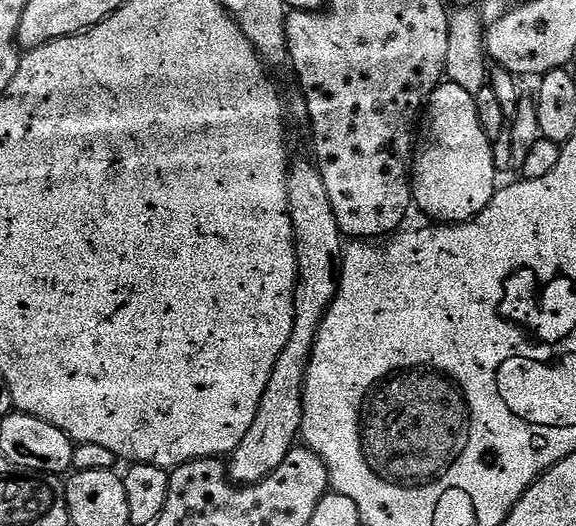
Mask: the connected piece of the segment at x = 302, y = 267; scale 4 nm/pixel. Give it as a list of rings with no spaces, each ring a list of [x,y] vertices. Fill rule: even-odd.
[[[300,158],[291,163],[288,171],[288,215],[292,221],[292,231],[296,237],[296,295],[294,296],[294,328],[290,332],[290,340],[286,340],[286,348],[282,348],[282,356],[278,356],[278,364],[274,364],[274,372],[270,372],[270,384],[266,384],[266,392],[262,392],[262,400],[258,404],[258,416],[254,416],[254,424],[250,424],[250,432],[242,436],[242,444],[232,451],[227,463],[228,477],[237,486],[253,486],[255,482],[266,480],[286,460],[286,456],[297,445],[296,437],[300,434],[300,426],[304,420],[304,377],[308,375],[308,365],[312,362],[312,349],[320,326],[324,322],[326,312],[332,307],[336,298],[336,288],[342,269],[342,255],[346,250],[346,242],[338,228],[338,220],[334,216],[334,208],[330,204],[330,195],[326,192],[326,184],[322,184],[320,169],[315,161]]]

